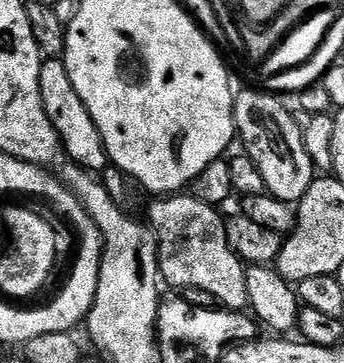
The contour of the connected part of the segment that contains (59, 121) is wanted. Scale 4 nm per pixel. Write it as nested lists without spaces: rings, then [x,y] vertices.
[[[43,59],[40,70],[40,98],[44,98],[48,122],[52,122],[59,140],[62,141],[63,153],[79,168],[85,168],[91,173],[102,174],[105,168],[109,169],[110,155],[104,146],[104,138],[100,138],[100,130],[96,130],[96,122],[92,122],[92,114],[88,114],[88,106],[84,106],[80,94],[76,94],[76,86],[72,86],[72,78],[68,78],[65,59]]]

